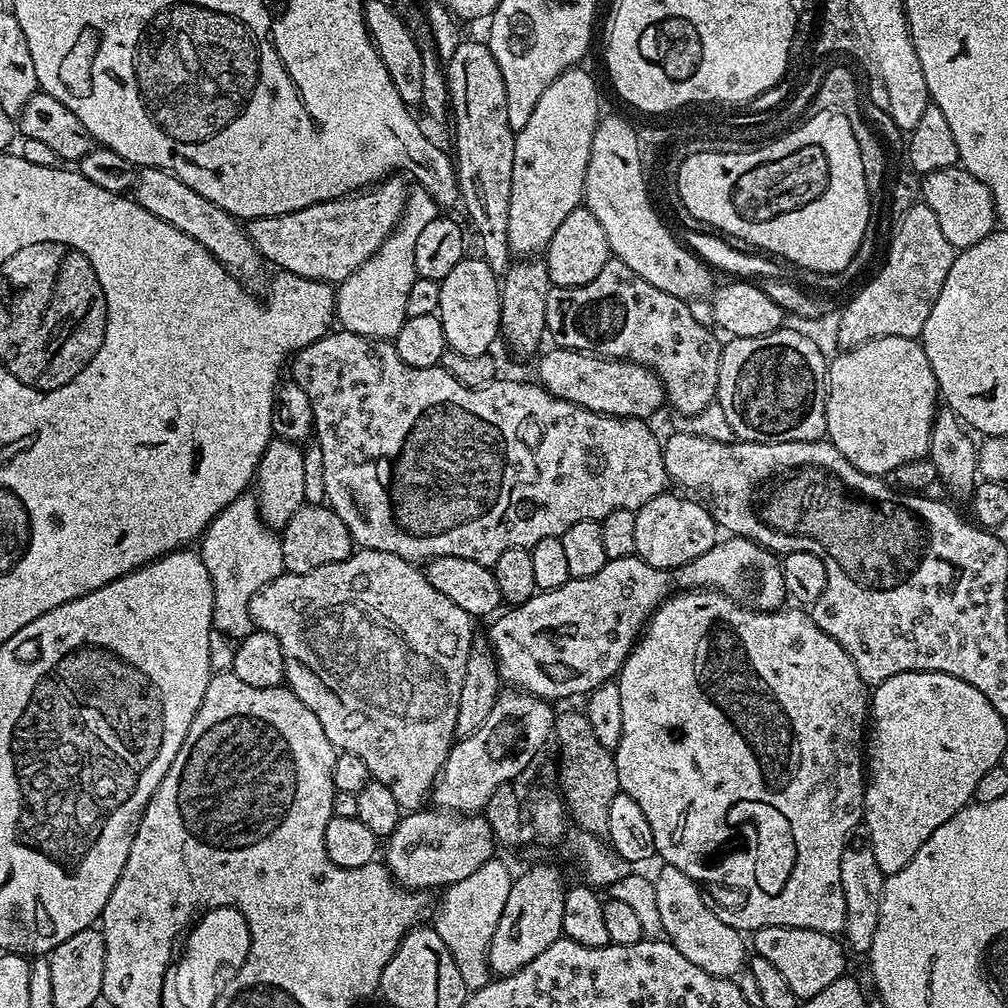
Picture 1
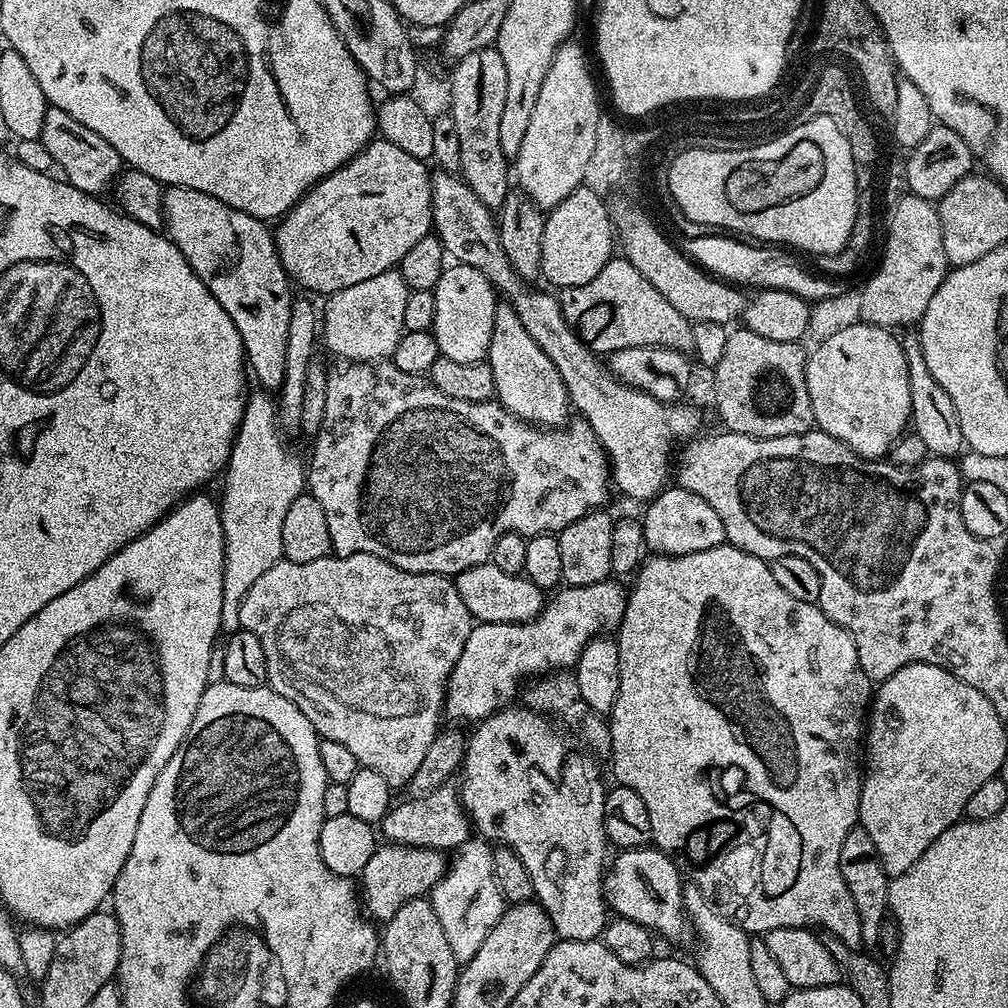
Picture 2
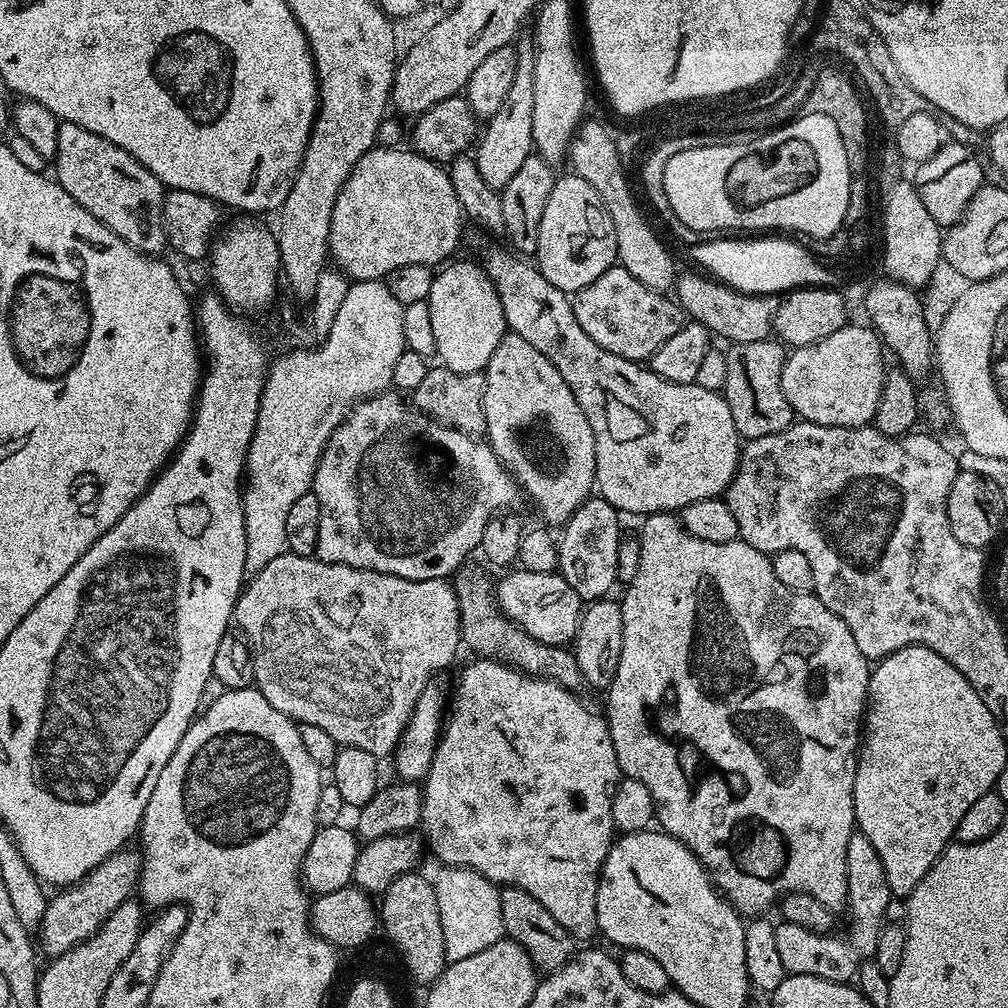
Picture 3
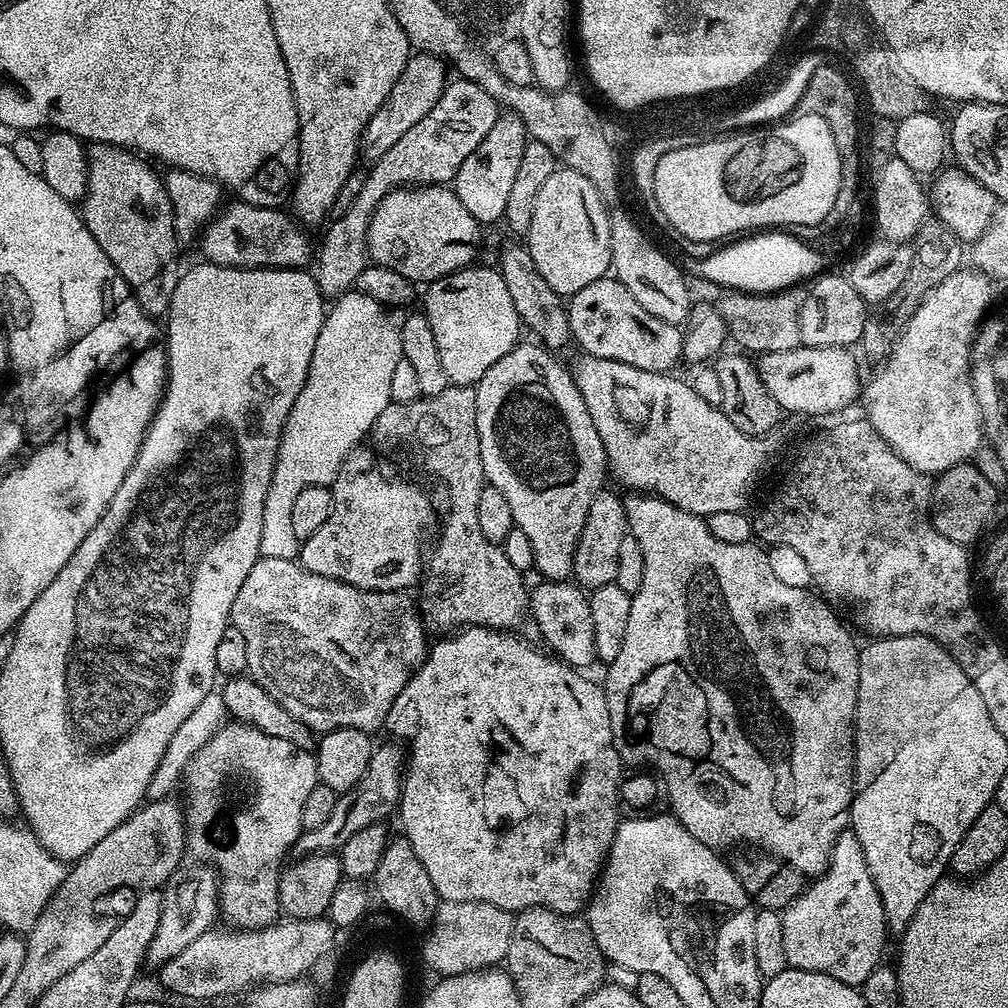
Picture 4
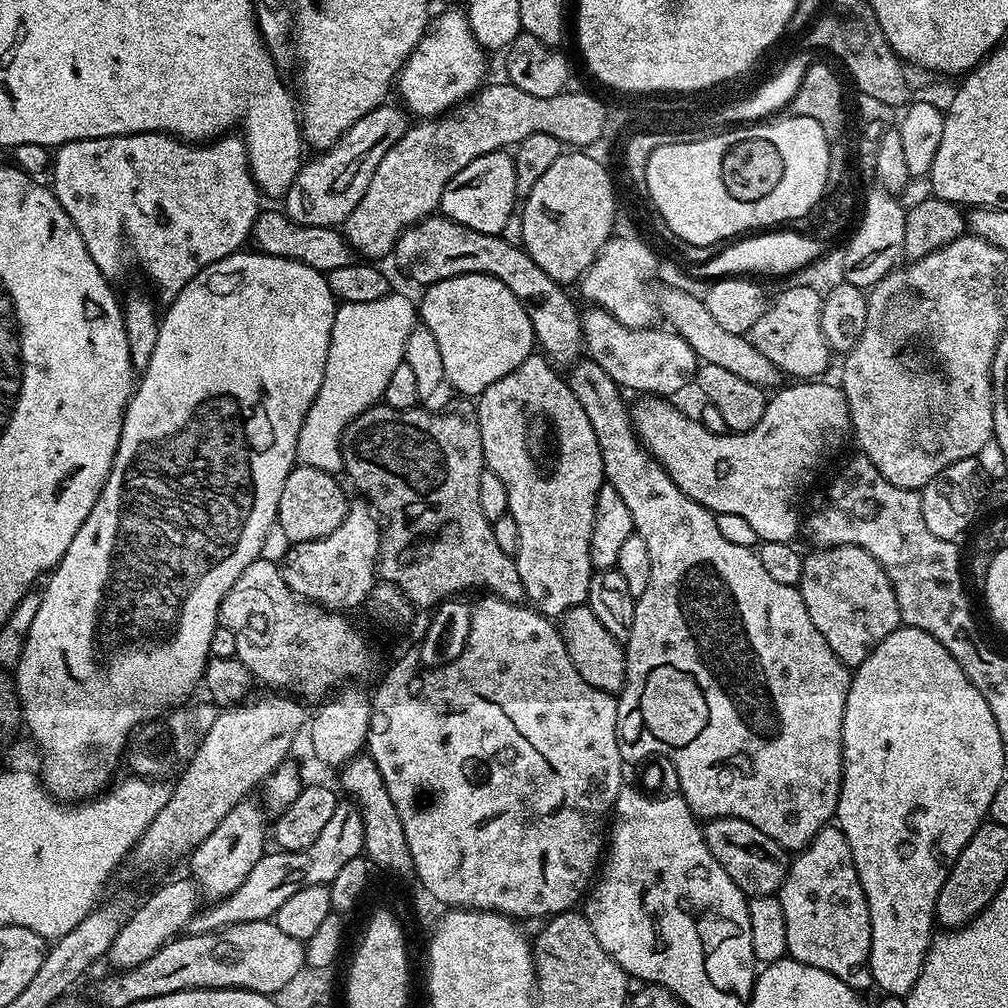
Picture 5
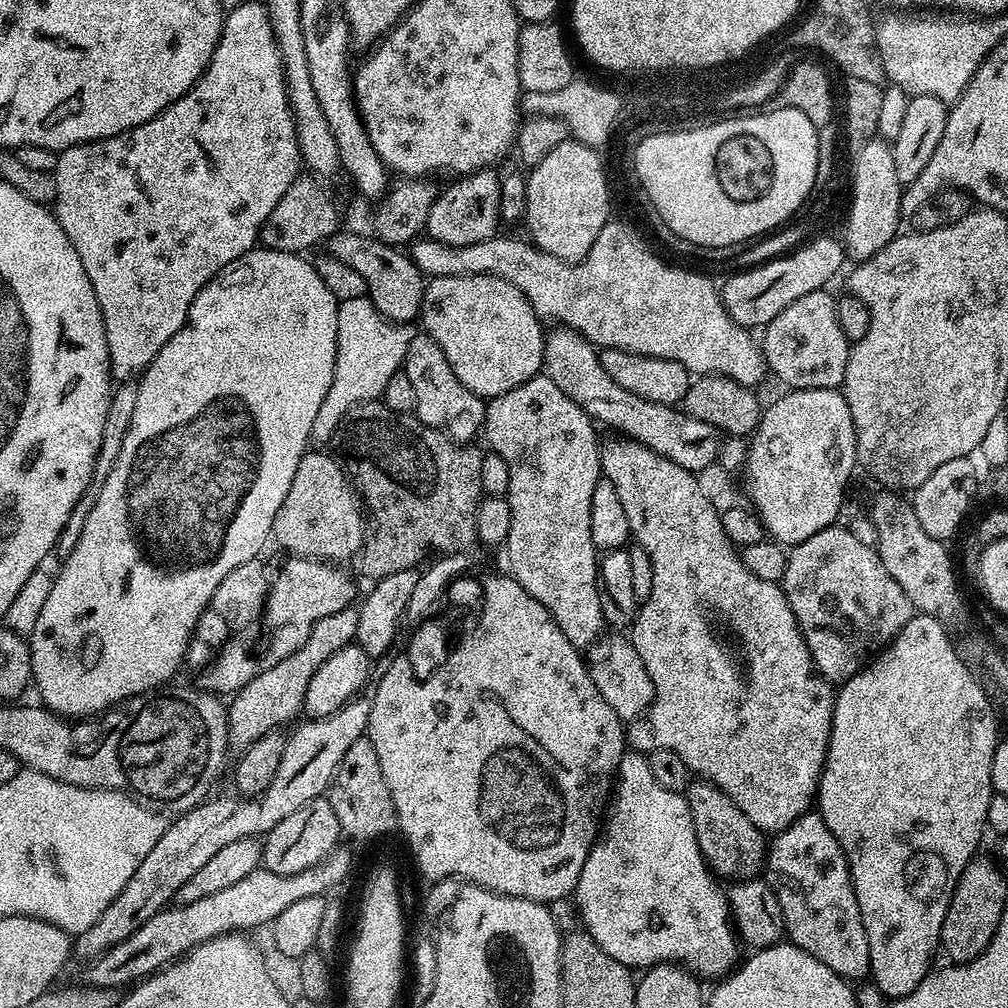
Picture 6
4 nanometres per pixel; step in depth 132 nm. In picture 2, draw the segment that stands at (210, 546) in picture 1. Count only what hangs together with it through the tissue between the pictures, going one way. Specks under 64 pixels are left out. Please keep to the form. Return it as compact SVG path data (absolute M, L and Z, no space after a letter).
M256 390L244 402L244 413L240 429L236 431L236 441L232 443L232 453L223 473L224 497L219 497L222 534L224 535L224 573L222 574L222 618L220 627L225 633L241 631L240 607L246 590L270 570L279 560L284 559L282 550L282 521L290 510L290 502L298 498L306 488L306 464L286 441L280 437L281 425L278 423L276 404L267 391Z

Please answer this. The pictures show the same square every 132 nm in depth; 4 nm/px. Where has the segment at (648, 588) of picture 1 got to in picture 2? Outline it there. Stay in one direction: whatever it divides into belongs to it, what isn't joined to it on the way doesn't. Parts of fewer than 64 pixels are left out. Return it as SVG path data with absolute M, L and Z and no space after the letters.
M609 578L602 582L594 582L590 586L561 587L553 595L557 596L553 600L551 597L533 620L521 624L473 623L470 638L466 638L466 646L462 646L462 654L458 654L458 661L455 662L454 670L448 679L448 687L444 689L444 716L452 719L449 720L452 722L485 720L486 717L499 712L501 708L509 707L515 701L512 699L515 696L517 699L522 685L529 678L547 676L557 670L575 669L582 650L595 636L611 633L620 627L628 598L625 585L623 588L615 582L620 583Z

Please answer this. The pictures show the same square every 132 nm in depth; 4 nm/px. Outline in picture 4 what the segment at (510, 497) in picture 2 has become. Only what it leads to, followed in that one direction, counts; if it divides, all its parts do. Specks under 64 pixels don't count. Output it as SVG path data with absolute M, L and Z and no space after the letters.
M357 446L344 459L336 481L330 487L330 518L326 518L326 522L322 522L322 526L318 526L318 530L314 530L314 534L310 534L310 538L301 543L298 557L300 565L314 574L322 574L322 578L334 578L338 582L346 582L350 586L371 592L404 592L412 583L413 587L422 576L424 539L427 538L432 523L434 528L438 520L438 512L436 516L427 494L416 484L388 484L382 473L372 469L372 456L364 446Z

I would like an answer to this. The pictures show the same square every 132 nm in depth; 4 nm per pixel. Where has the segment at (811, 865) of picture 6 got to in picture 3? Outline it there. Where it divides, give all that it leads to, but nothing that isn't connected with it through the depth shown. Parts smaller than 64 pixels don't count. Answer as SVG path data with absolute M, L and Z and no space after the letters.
M855 831L846 842L846 866L848 867L848 903L846 912L852 915L852 931L845 936L837 934L825 934L806 930L803 926L794 926L783 922L776 924L776 937L778 938L778 955L782 957L782 966L785 973L794 976L813 976L814 978L826 978L826 982L838 982L847 984L857 979L860 965L871 960L877 955L876 947L880 944L880 931L884 928L884 915L888 912L888 903L894 900L890 886L886 882L886 870L882 870L882 858L878 858L878 850L874 850L870 838L866 834Z

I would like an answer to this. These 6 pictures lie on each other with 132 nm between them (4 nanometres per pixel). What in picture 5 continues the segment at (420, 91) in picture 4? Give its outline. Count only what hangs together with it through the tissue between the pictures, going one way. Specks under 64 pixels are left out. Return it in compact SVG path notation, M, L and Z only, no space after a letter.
M385 102L370 114L358 118L335 146L313 155L316 157L309 164L308 161L301 163L290 190L282 197L284 215L302 226L334 228L343 225L366 193L370 178L382 158L386 157L386 152L399 142L409 127L405 109L395 108L392 102Z

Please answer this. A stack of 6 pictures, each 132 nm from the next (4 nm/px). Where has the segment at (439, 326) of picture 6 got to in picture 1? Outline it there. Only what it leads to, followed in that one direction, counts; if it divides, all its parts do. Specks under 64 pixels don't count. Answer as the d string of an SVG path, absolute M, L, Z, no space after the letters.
M465 258L440 281L440 311L442 330L446 330L446 342L451 351L458 354L482 354L491 349L491 344L500 336L500 280L494 270L482 258Z

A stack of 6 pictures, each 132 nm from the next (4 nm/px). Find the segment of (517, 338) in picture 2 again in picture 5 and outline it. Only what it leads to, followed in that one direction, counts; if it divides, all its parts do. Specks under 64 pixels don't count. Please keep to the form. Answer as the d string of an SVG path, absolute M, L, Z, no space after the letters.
M530 355L526 358L526 362L522 362L522 366L510 370L510 374L506 374L506 378L498 378L498 382L494 382L494 386L486 386L486 390L480 393L475 401L477 404L474 409L474 415L482 434L482 450L487 471L498 474L498 478L502 478L508 495L508 515L514 518L514 522L518 522L518 550L514 559L518 578L522 578L524 595L531 607L549 618L559 618L569 612L571 608L578 607L588 599L590 578L594 571L590 562L590 534L594 526L594 506L598 498L598 490L606 483L602 466L602 450L598 450L598 438L594 438L594 429L590 427L590 418L586 418L586 410L582 410L582 402L578 402L578 398L574 398L567 379L563 375L559 376L555 371L559 372L543 355Z

